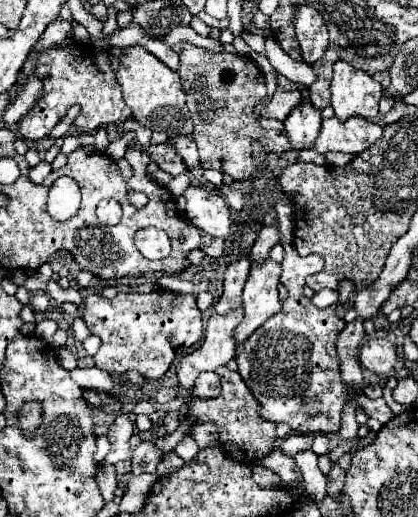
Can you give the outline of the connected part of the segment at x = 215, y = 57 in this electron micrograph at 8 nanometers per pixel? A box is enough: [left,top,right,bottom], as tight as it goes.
[178,43,292,183]

